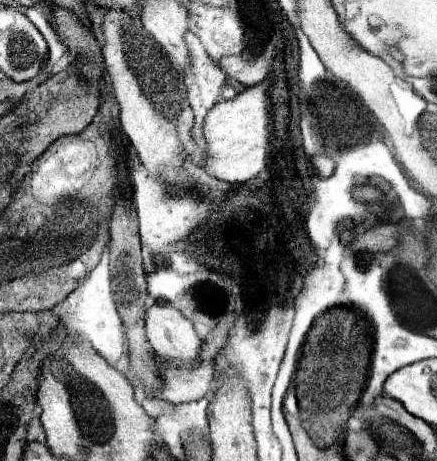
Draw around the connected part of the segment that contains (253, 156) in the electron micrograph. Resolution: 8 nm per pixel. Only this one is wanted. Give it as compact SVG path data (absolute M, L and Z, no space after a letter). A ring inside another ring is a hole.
M255 85L229 101L219 101L207 113L203 121L203 135L207 143L207 157L201 163L207 175L215 175L219 181L245 183L257 177L267 165L269 153L269 99L265 85Z

